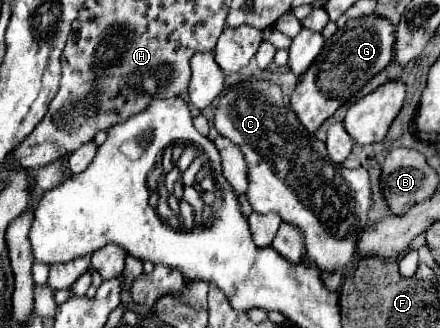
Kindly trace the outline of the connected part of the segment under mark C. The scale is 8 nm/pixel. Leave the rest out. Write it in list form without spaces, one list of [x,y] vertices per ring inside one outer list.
[[[244,77],[238,83],[230,83],[228,79],[224,93],[218,97],[214,127],[222,137],[234,141],[248,161],[250,187],[246,195],[252,209],[256,213],[274,211],[276,215],[280,215],[282,223],[300,229],[306,249],[304,259],[314,263],[320,271],[334,273],[338,269],[346,269],[356,259],[358,237],[362,235],[366,225],[370,225],[368,211],[372,209],[374,201],[366,169],[344,169],[342,165],[334,163],[326,151],[326,145],[318,141],[314,135],[308,137],[310,133],[306,133],[306,129],[298,125],[298,119],[282,101],[280,87],[268,81]]]

